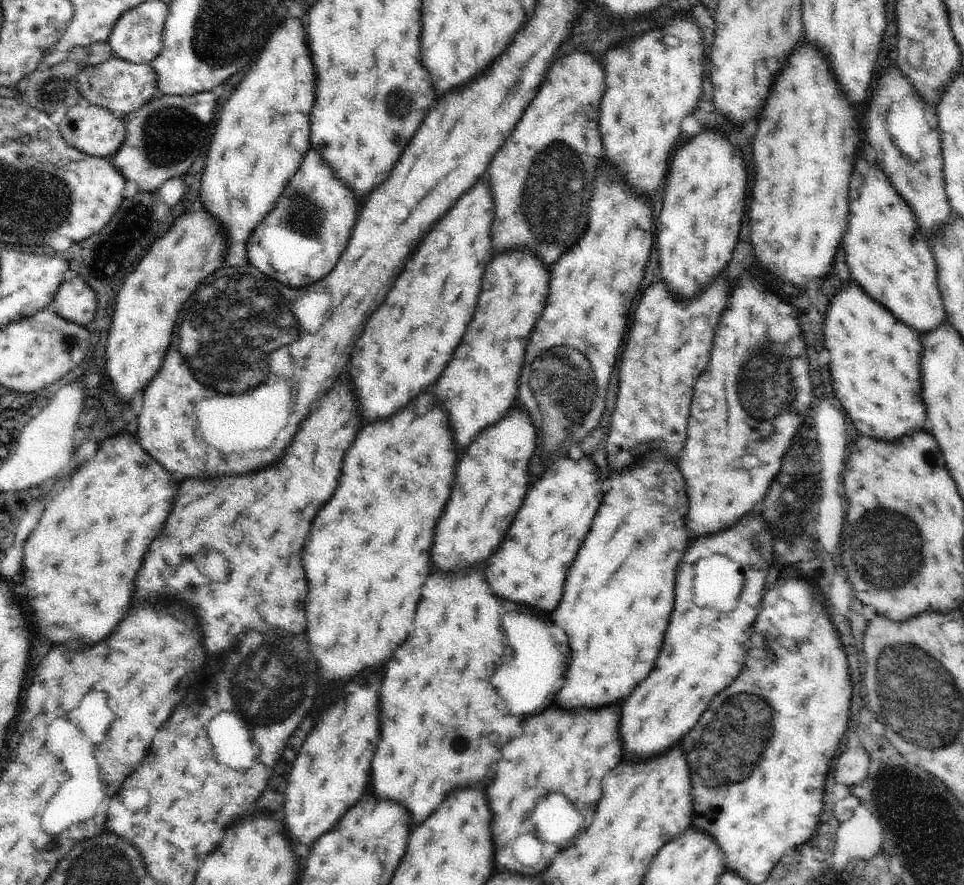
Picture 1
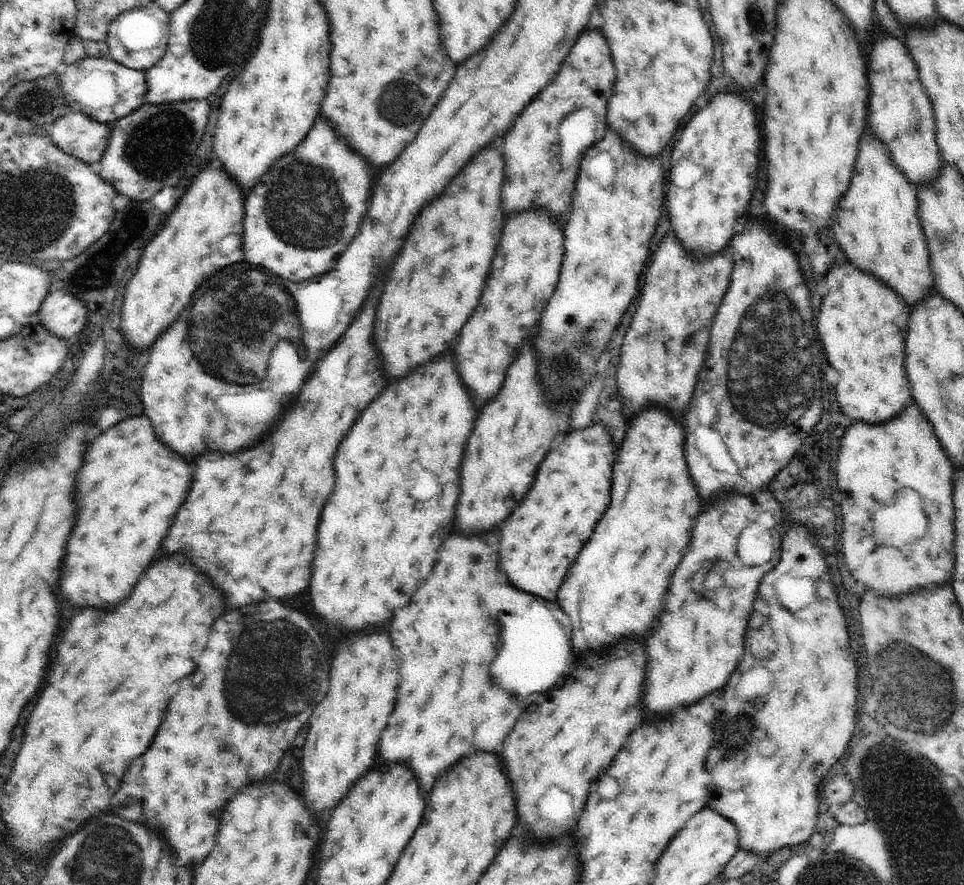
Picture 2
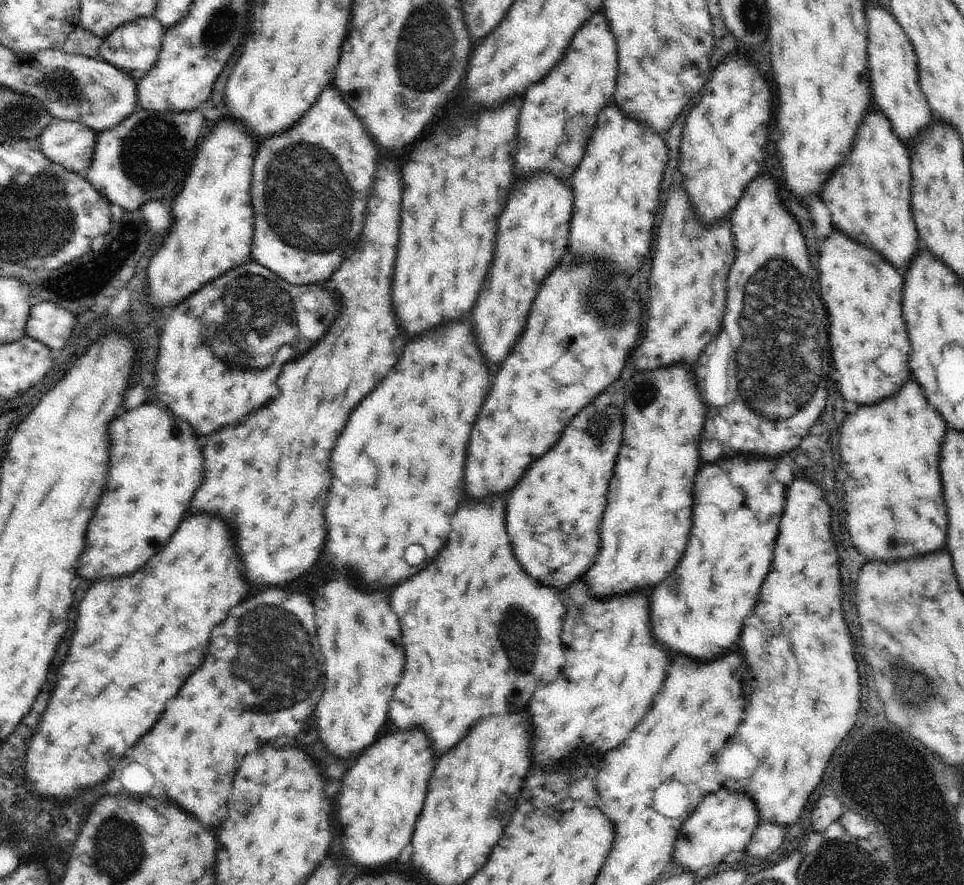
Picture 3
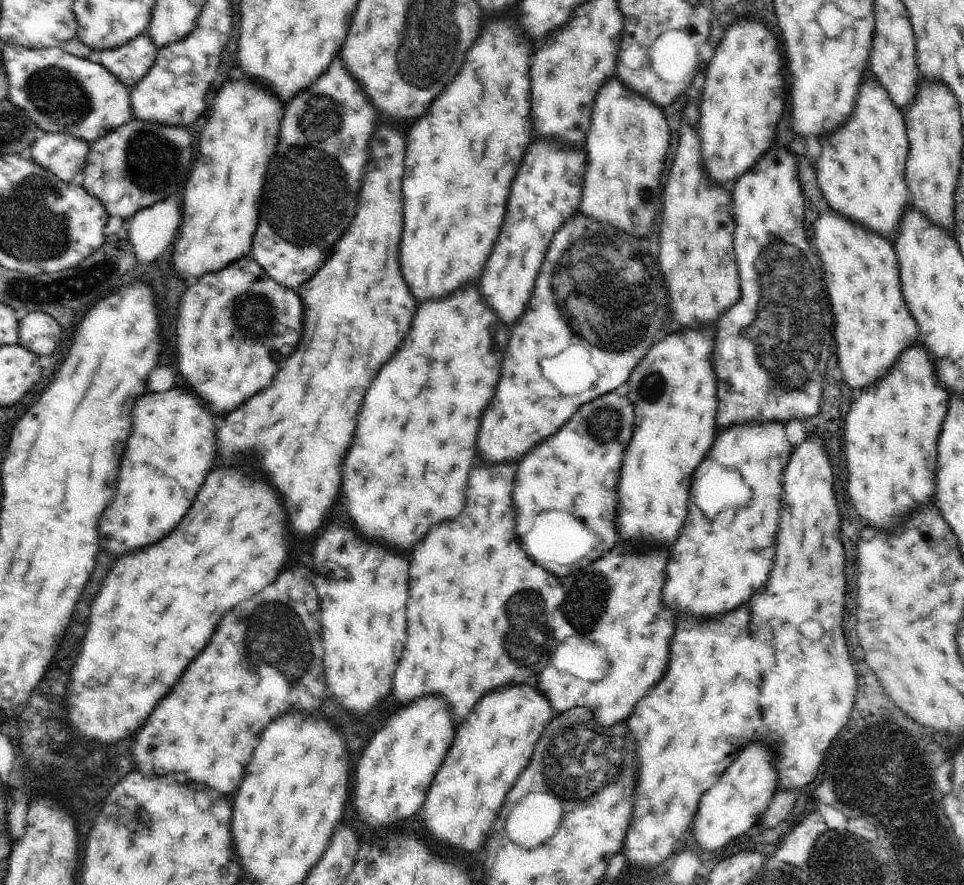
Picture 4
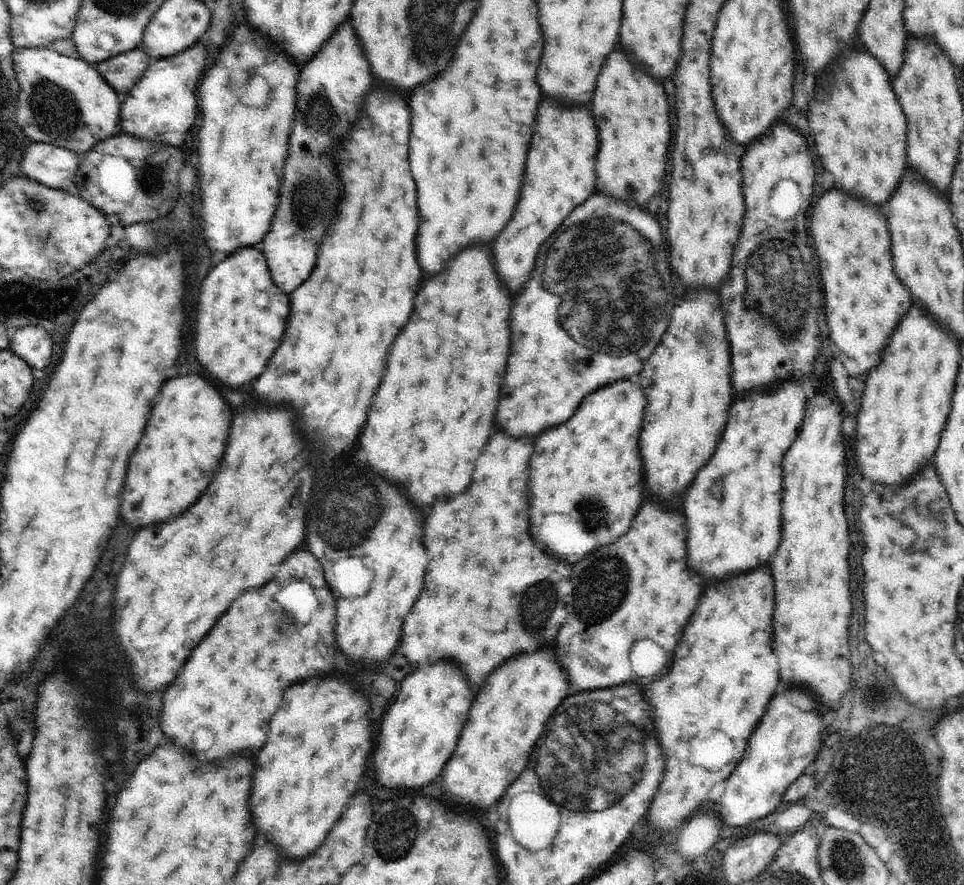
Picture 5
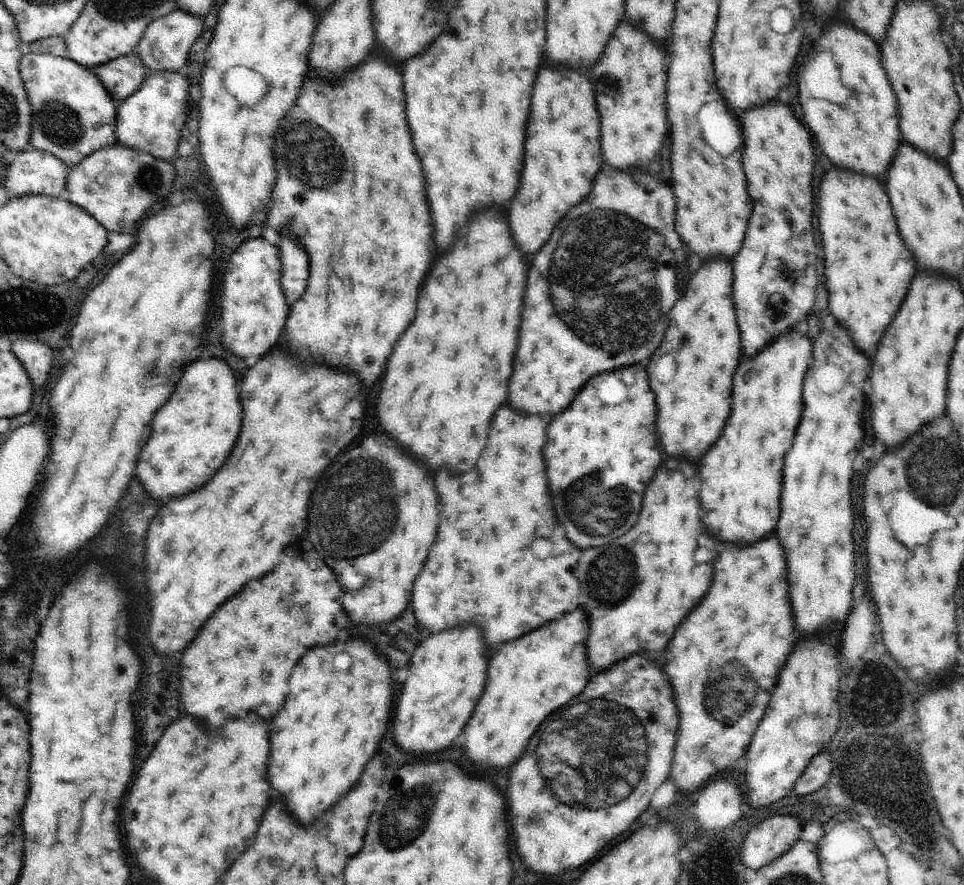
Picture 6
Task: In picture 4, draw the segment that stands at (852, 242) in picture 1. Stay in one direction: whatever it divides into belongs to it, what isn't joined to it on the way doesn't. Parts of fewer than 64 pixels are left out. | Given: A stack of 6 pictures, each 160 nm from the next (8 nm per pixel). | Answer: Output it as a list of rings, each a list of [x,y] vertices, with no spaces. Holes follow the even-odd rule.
[[[866,78],[856,98],[856,110],[846,126],[834,130],[820,140],[822,154],[818,158],[818,184],[830,206],[860,222],[868,230],[880,230],[882,236],[894,236],[900,216],[908,206],[908,186],[904,180],[904,164],[910,150],[902,112],[892,104],[888,92],[872,78]]]

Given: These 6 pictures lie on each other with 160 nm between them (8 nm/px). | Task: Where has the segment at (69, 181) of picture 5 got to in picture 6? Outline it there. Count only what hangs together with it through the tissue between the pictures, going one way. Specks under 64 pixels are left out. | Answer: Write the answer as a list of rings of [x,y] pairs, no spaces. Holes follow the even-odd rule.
[[[29,148],[18,152],[8,167],[2,185],[9,200],[26,195],[44,195],[58,199],[65,191],[69,172],[70,168],[59,158]]]

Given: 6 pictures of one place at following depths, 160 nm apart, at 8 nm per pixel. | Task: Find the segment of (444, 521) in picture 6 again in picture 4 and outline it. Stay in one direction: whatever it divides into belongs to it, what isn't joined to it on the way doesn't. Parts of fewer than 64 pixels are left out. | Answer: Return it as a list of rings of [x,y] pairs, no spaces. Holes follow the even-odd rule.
[[[488,462],[474,466],[468,478],[466,508],[454,520],[434,526],[424,542],[416,544],[410,562],[412,588],[408,600],[408,640],[402,664],[394,678],[396,700],[410,702],[418,692],[440,692],[448,702],[452,702],[454,718],[464,720],[472,712],[474,704],[494,688],[520,682],[534,684],[538,672],[550,660],[552,648],[548,642],[548,622],[552,622],[554,612],[564,602],[564,582],[528,560],[528,554],[520,548],[514,530],[516,508],[512,502],[516,468],[518,464],[488,466]],[[510,620],[520,620],[520,626],[512,626]]]

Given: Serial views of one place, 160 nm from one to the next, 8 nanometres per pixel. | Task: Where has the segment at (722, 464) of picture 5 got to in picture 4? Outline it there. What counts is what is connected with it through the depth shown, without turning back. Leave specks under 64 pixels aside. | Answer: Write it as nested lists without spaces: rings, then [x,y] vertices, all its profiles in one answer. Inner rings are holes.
[[[754,422],[754,424],[738,424],[738,426],[730,426],[726,430],[718,430],[718,438],[712,446],[712,450],[708,452],[708,456],[702,460],[702,464],[696,468],[696,472],[702,472],[700,478],[692,480],[692,488],[690,488],[690,500],[688,500],[688,518],[682,526],[682,534],[676,540],[670,556],[672,560],[668,562],[668,580],[664,586],[664,604],[668,608],[676,608],[680,612],[690,612],[692,616],[716,616],[716,614],[724,614],[724,610],[730,610],[734,606],[744,604],[760,586],[766,584],[768,574],[772,570],[772,562],[774,562],[774,552],[776,552],[776,532],[778,532],[778,522],[780,522],[780,510],[782,510],[782,470],[788,462],[790,456],[790,442],[786,436],[786,422]],[[710,496],[718,496],[716,504],[710,502]]]

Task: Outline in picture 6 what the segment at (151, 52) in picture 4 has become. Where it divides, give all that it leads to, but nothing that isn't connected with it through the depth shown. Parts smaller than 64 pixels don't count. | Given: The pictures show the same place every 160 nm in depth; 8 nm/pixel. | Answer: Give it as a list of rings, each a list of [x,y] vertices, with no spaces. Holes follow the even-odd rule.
[[[136,52],[94,67],[92,71],[110,93],[116,108],[142,86],[149,74]]]

